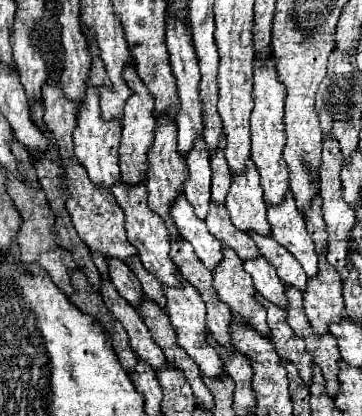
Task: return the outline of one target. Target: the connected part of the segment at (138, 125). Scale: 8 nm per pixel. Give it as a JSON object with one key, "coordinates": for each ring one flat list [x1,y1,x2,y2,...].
{"coordinates":[[132,60,126,64,126,68,122,72,122,78,130,86,132,96,126,100,124,116,122,116,122,142,120,142,120,148,118,148,118,152,120,152,120,170,122,170,122,180,126,184,138,184,146,176,146,170,148,170,146,150,150,148,150,144,154,140,154,132,156,132,154,100,150,100,150,92,146,92,146,86,138,78]]}

